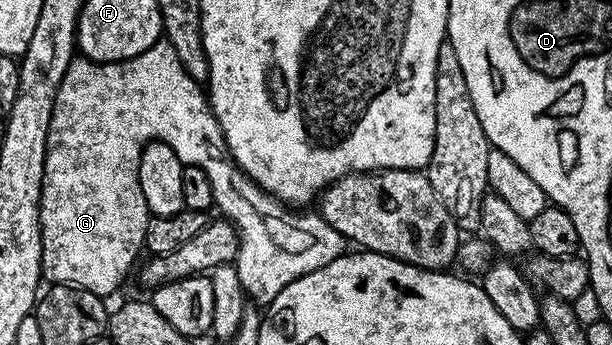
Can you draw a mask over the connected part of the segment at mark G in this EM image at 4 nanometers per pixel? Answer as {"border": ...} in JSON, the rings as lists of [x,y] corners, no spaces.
{"border":[[[160,38],[153,46],[149,46],[149,50],[145,50],[145,54],[137,54],[133,58],[121,62],[98,64],[95,60],[76,58],[72,60],[69,70],[65,70],[65,78],[61,78],[61,86],[57,90],[57,98],[53,102],[53,118],[49,122],[45,174],[43,175],[43,189],[41,190],[41,202],[39,203],[41,258],[43,259],[42,279],[48,285],[71,284],[74,288],[89,290],[93,294],[104,298],[110,298],[122,286],[123,279],[130,274],[131,267],[134,266],[135,259],[139,256],[139,251],[142,253],[145,248],[143,239],[147,233],[151,215],[148,204],[145,202],[145,196],[141,191],[140,162],[141,150],[151,140],[160,140],[169,146],[173,146],[173,154],[177,154],[177,158],[181,158],[184,166],[191,167],[192,164],[193,167],[200,168],[207,175],[207,184],[211,187],[211,196],[215,199],[216,206],[219,207],[218,215],[229,221],[239,234],[239,249],[237,250],[234,266],[237,270],[237,278],[241,278],[243,292],[252,305],[266,306],[271,304],[273,298],[277,298],[277,294],[281,294],[281,290],[285,290],[285,286],[289,286],[289,282],[293,282],[313,270],[321,270],[321,266],[333,262],[338,256],[342,256],[348,251],[349,241],[340,232],[333,230],[333,226],[329,226],[329,222],[325,222],[325,218],[320,216],[318,211],[292,210],[275,196],[270,196],[256,180],[249,179],[243,173],[238,164],[231,158],[231,151],[227,148],[221,126],[213,114],[209,97],[201,87],[200,81],[189,78],[185,66],[181,64],[181,58],[177,58],[177,50],[173,50],[173,46],[168,44],[166,39]]]}

